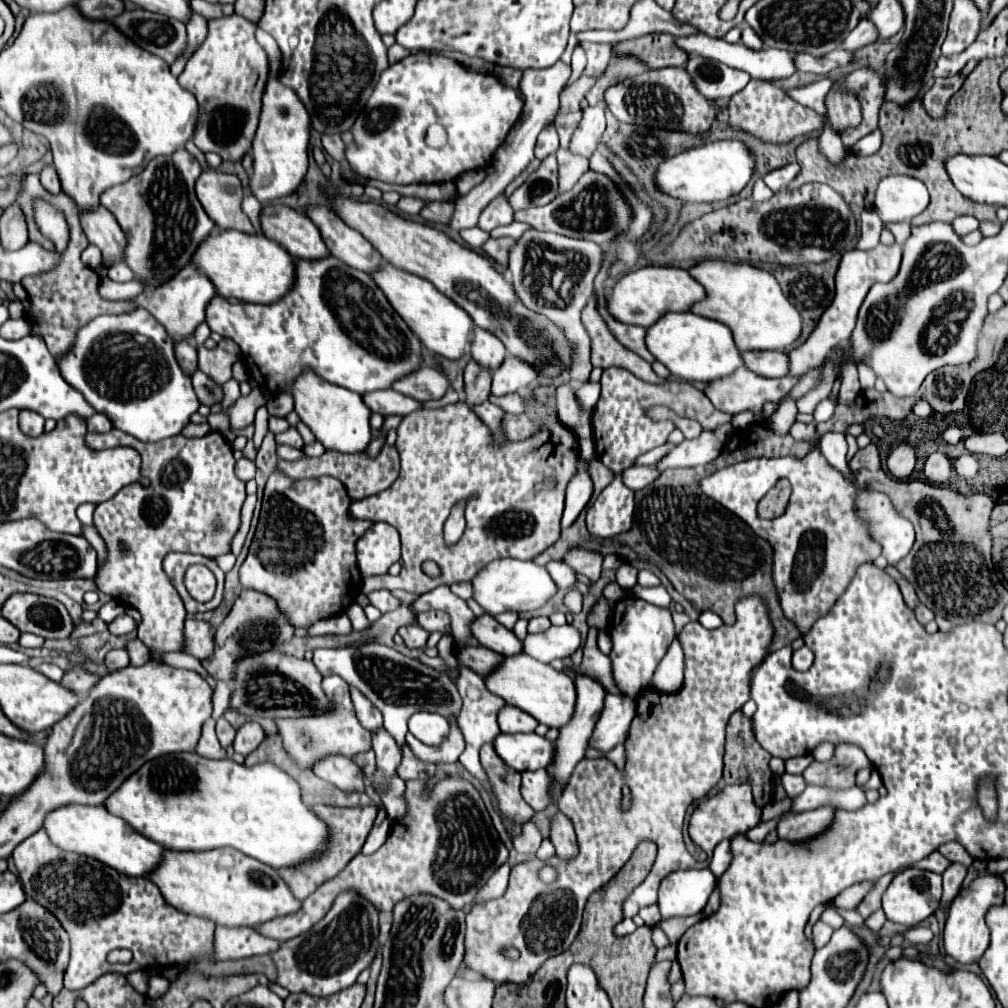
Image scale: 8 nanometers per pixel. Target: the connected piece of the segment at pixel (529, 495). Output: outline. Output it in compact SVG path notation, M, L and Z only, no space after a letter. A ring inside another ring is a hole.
M460 400L444 408L418 408L410 412L398 426L396 448L400 452L402 462L400 476L390 488L354 502L350 506L350 516L372 522L388 522L398 530L402 542L402 572L397 576L386 574L365 578L362 593L367 595L380 588L400 588L420 596L424 592L434 590L438 584L450 586L462 580L470 582L480 568L484 568L496 558L532 560L560 538L564 492L570 476L574 476L578 440L564 424L560 424L558 418L544 416L540 420L540 430L534 434L534 438L526 442L494 444L494 440L490 440L490 430L478 420L478 416L474 416L468 404ZM548 478L556 478L556 486L552 490L534 490L534 484L544 482ZM464 496L472 496L466 506L466 530L456 544L448 546L444 542L444 522L450 514L450 508ZM426 560L434 560L438 564L442 572L438 578L430 578L422 572L422 562Z

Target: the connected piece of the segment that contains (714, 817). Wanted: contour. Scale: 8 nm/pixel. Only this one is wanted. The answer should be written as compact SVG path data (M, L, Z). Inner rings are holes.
M744 780L742 784L726 786L716 796L700 800L696 810L692 812L688 834L690 834L692 842L698 844L708 854L708 860L710 860L716 844L720 844L722 840L730 840L736 834L744 834L746 830L754 828L760 822L760 814L762 814L762 810L754 804L754 798L752 798L750 780Z

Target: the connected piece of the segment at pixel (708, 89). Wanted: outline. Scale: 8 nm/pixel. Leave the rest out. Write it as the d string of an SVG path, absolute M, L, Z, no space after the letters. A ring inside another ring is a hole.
M690 56L686 70L692 74L694 84L708 100L728 100L750 80L750 74L702 56Z

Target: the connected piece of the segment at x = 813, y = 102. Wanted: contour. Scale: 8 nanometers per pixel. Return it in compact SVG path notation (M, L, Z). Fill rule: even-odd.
M820 78L812 84L790 88L790 90L784 90L784 92L790 98L794 98L796 102L800 102L804 106L812 106L816 112L824 112L824 96L826 96L826 90L830 90L830 86L832 86L830 78Z

